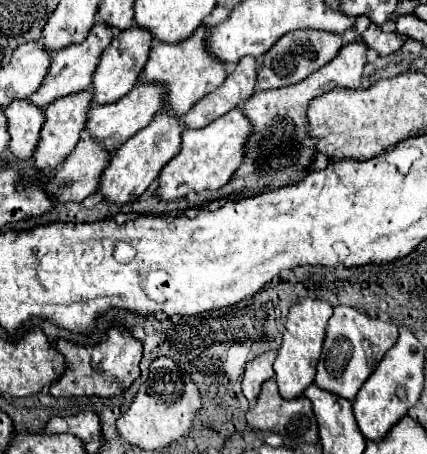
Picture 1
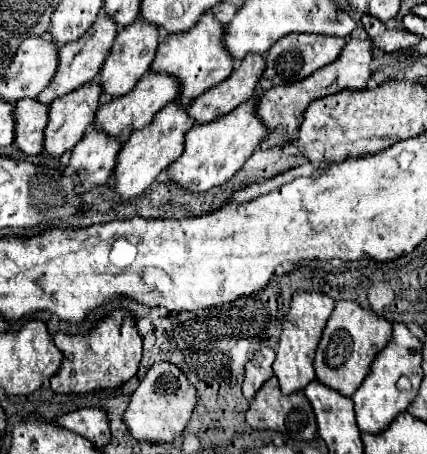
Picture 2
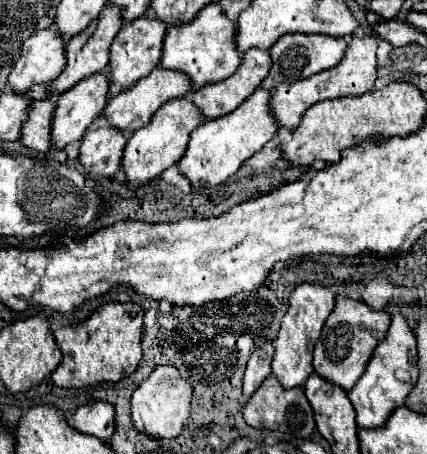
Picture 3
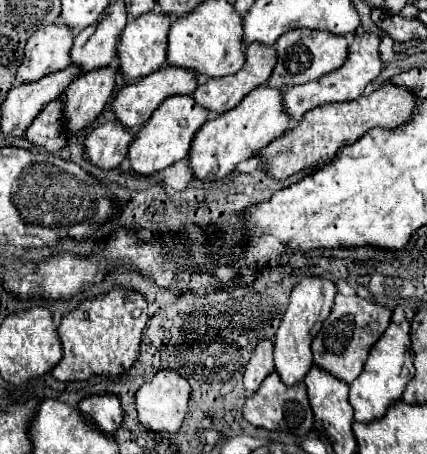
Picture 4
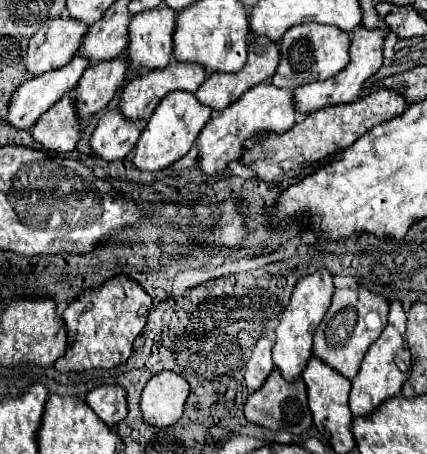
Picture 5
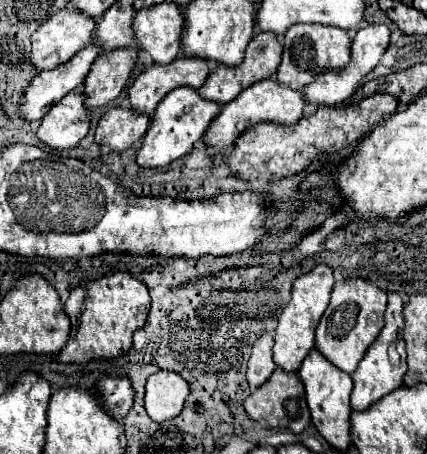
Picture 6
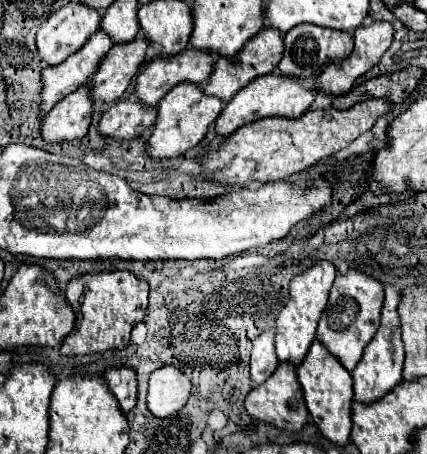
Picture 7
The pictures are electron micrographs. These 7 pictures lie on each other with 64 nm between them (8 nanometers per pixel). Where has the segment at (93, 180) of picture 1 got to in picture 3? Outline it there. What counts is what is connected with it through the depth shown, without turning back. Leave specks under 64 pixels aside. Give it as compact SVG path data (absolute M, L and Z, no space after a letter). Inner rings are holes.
M98 128L88 130L80 146L80 162L92 174L114 176L120 170L122 152L126 146L126 136L118 128Z

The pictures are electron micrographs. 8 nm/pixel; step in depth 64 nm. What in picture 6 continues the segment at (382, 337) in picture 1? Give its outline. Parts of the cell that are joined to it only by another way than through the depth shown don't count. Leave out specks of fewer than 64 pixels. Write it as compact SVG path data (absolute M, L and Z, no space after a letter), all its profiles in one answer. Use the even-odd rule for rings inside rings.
M364 278L336 282L332 288L330 304L316 328L316 350L320 350L334 366L344 370L346 374L352 374L358 362L362 360L364 352L384 326L384 310L386 310L386 292L374 286L372 282ZM370 314L376 314L378 320L370 322L368 320Z

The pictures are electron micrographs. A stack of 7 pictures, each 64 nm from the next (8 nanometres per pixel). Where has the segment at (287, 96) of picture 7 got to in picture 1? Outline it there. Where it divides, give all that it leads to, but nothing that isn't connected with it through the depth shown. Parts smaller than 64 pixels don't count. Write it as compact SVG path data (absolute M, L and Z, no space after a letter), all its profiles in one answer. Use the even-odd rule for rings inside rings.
M236 106L222 118L214 120L212 124L190 130L186 128L182 132L182 150L180 154L162 168L160 172L160 186L158 194L164 200L176 200L190 192L202 192L202 190L218 190L224 186L232 174L240 168L244 160L244 144L248 142L248 136L252 134L252 122L244 116L244 110Z

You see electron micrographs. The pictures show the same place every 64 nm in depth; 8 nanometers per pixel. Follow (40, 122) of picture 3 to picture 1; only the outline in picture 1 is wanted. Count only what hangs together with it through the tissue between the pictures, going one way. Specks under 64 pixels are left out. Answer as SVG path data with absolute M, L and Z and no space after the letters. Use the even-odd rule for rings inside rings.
M14 100L4 108L4 114L8 118L8 132L12 136L10 152L14 158L30 158L38 146L40 128L46 120L44 110L34 108L30 100Z

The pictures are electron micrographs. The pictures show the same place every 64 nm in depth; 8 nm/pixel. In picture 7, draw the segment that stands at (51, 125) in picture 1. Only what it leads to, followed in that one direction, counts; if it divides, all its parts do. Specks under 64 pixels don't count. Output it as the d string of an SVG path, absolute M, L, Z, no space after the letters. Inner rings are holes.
M136 36L136 40L128 44L114 44L108 56L102 60L98 72L92 76L92 98L102 102L116 102L142 66L148 46L150 44L144 40L144 36Z

